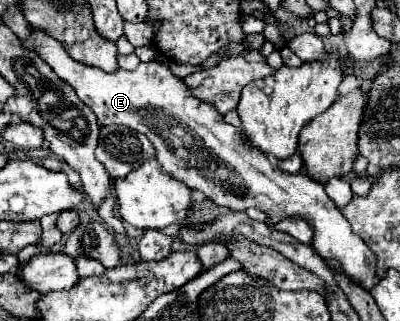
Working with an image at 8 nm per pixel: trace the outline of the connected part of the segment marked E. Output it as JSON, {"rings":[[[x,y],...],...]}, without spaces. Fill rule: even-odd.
{"rings":[[[33,26],[21,44],[25,50],[35,52],[47,62],[61,80],[73,86],[77,96],[97,114],[99,124],[123,124],[145,134],[155,146],[155,158],[165,174],[181,180],[191,190],[201,190],[215,204],[237,212],[259,208],[271,218],[271,222],[289,216],[305,218],[315,228],[311,246],[323,260],[339,260],[343,270],[353,280],[361,282],[365,290],[371,290],[379,282],[375,276],[375,254],[359,236],[353,236],[347,218],[325,194],[323,184],[311,180],[303,172],[295,176],[285,174],[277,166],[271,166],[271,160],[257,148],[245,148],[239,130],[229,126],[211,104],[195,100],[195,96],[183,88],[183,80],[167,66],[153,60],[149,64],[139,64],[135,70],[103,72],[75,62],[59,40]]]}

